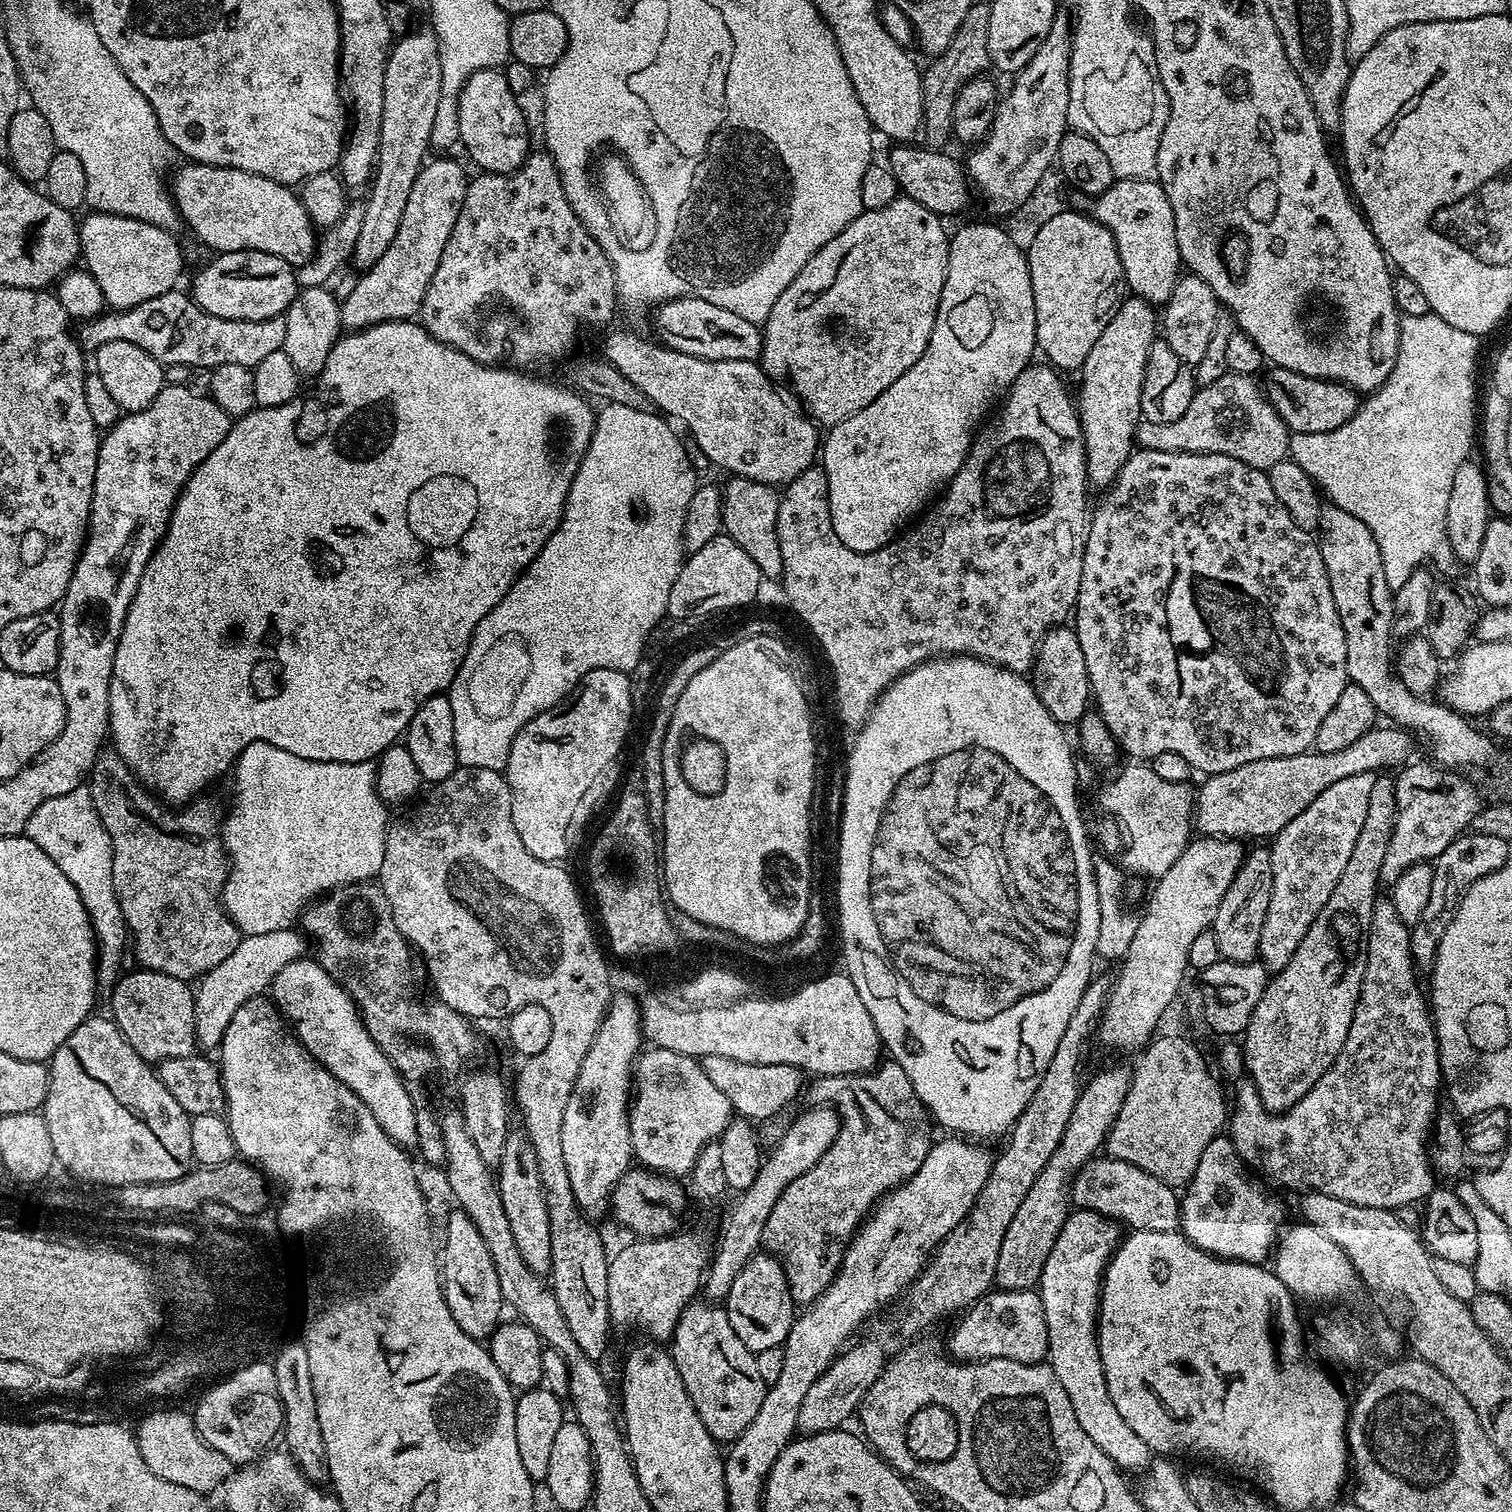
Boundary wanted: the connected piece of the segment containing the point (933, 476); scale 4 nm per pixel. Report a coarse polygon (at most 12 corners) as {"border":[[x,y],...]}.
{"border":[[948,241],[930,342],[823,437],[830,522],[884,548],[1037,352],[1025,249]]}

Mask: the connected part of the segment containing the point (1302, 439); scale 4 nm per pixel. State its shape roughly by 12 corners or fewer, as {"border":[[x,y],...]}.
{"border":[[1400,317],[1394,370],[1289,457],[1362,518],[1386,586],[1454,564],[1481,341]]}

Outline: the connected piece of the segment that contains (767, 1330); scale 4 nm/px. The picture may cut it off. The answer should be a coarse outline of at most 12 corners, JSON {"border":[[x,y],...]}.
{"border":[[757,1254],[728,1291],[734,1334],[783,1345],[798,1308],[777,1257]]}

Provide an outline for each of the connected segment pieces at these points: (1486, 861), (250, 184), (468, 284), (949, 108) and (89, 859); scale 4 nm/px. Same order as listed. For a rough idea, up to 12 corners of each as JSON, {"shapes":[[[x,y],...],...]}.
{"shapes":[[[1469,830],[1432,864],[1412,959],[1431,969],[1464,891],[1510,858],[1507,840]],[[195,162],[171,181],[182,224],[213,253],[293,266],[318,228],[289,185]],[[547,151],[469,179],[418,313],[489,366],[618,308]],[[990,3],[922,72],[923,135],[944,146],[966,82],[989,71]],[[87,787],[42,802],[26,834],[74,882],[111,989],[130,933],[110,834]]]}

